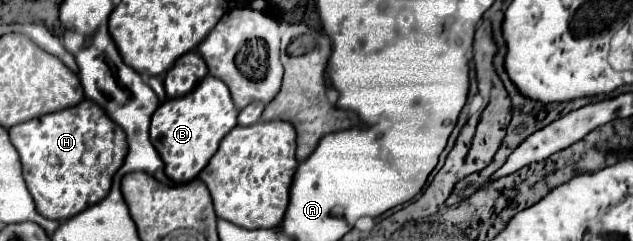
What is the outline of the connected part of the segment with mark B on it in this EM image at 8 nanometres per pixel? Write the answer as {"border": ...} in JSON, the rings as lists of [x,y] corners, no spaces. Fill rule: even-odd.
{"border":[[[207,75],[193,93],[179,97],[177,101],[163,101],[151,117],[149,137],[165,163],[167,177],[175,183],[195,179],[219,149],[221,139],[237,125],[237,115],[239,111],[231,101],[229,89],[221,79],[211,75]]]}

